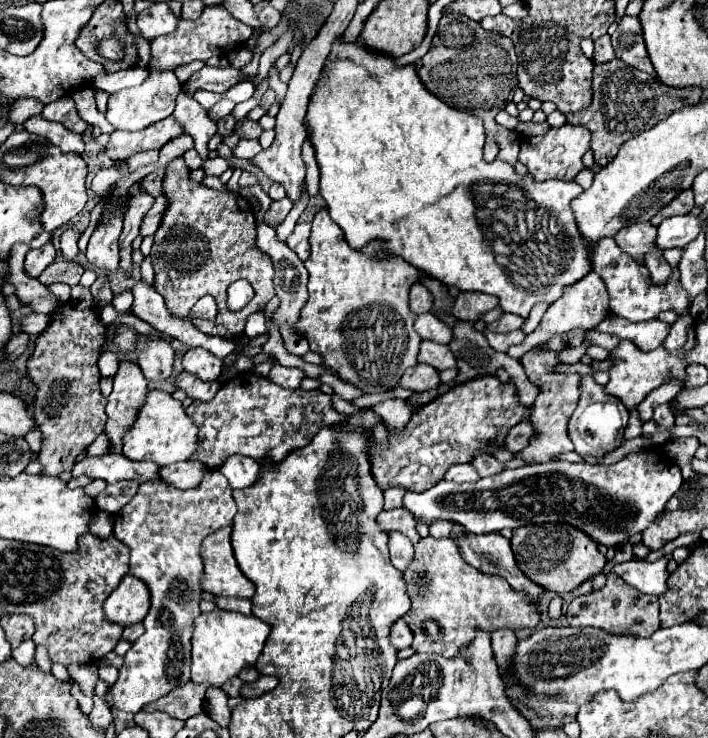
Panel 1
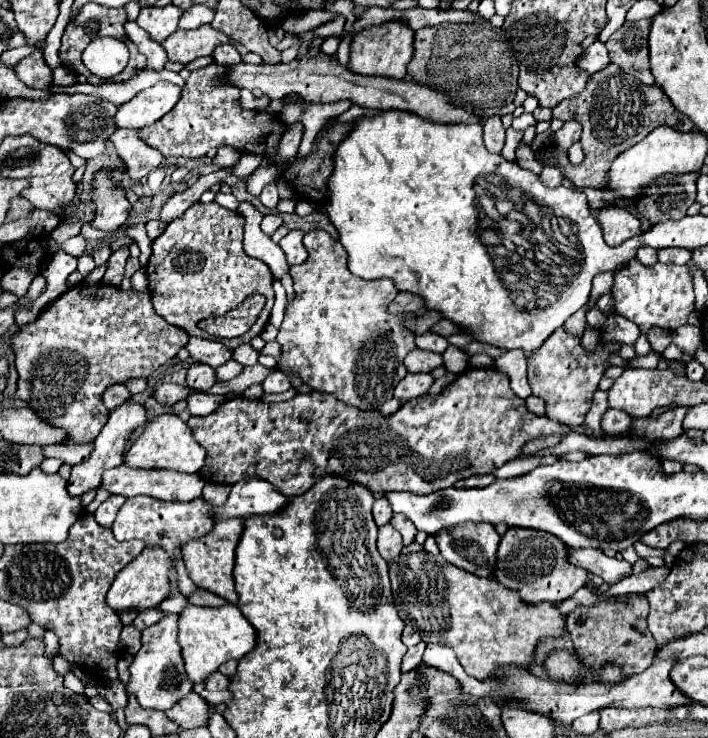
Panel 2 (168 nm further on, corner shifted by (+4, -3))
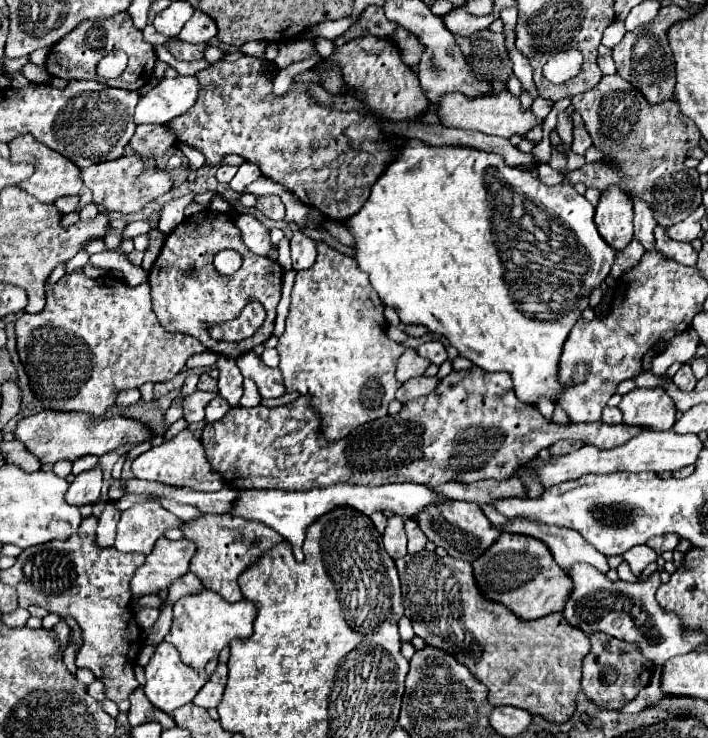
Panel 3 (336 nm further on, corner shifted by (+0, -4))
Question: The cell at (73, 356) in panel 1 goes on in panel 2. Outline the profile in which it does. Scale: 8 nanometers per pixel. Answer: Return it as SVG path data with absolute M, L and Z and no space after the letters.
M81 282L49 304L33 324L21 326L11 336L11 350L15 352L15 366L19 372L17 396L25 400L45 422L69 430L71 444L93 442L109 416L109 410L103 404L103 392L109 386L125 384L131 378L149 378L185 346L187 332L167 324L153 312L149 292L135 292L133 288L121 290L103 282L93 286Z

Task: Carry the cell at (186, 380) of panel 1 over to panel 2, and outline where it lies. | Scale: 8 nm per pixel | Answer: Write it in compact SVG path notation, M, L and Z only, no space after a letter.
M197 392L193 394L187 404L189 404L189 412L193 416L209 416L211 412L217 410L219 404L225 402L225 396L211 396L211 394L203 394L203 392Z

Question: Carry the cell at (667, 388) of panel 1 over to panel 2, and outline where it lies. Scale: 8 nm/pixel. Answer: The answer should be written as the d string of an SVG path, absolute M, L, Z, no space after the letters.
M609 408L603 414L603 432L607 434L621 434L631 426L631 416L627 416L625 412L619 412L615 408Z

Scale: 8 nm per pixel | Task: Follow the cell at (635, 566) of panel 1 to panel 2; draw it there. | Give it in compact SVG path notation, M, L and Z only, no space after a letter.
M567 546L569 552L569 560L571 564L587 570L589 574L597 574L601 576L607 584L615 584L621 578L629 576L631 572L631 564L625 560L617 560L617 558L609 558L605 556L601 550L591 550L591 548L571 548Z

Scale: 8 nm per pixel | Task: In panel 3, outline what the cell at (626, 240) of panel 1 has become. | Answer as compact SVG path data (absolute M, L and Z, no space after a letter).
M619 187L603 191L595 209L595 225L609 245L625 249L633 239L633 201Z

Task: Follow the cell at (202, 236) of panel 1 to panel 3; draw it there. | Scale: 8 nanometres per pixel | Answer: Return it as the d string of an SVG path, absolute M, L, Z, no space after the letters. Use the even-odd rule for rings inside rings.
M205 209L205 211L199 211L191 217L187 217L185 221L181 221L173 229L173 233L167 235L163 249L149 271L153 311L159 319L159 323L167 331L193 335L209 351L237 359L239 355L251 351L259 343L265 343L273 335L275 309L281 299L281 275L283 275L283 269L277 261L249 253L249 249L241 241L241 231L235 225L235 219L231 215ZM221 249L235 249L243 255L241 269L231 277L221 275L213 265L213 257ZM251 299L261 301L267 311L267 319L257 329L255 335L251 335L249 339L243 339L243 341L235 341L235 343L215 341L209 337L209 333L207 333L209 325L235 319L239 315L239 311L245 307L245 303Z

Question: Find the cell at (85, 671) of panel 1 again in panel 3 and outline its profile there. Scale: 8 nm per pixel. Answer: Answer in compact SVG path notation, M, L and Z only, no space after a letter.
M59 621L53 631L57 633L57 639L59 639L61 647L67 649L67 647L69 647L69 637L71 637L71 627L69 627L65 621Z

